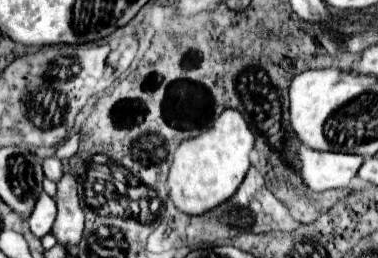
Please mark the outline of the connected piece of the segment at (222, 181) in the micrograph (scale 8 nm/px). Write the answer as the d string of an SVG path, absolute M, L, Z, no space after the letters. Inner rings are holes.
M227 108L213 122L213 126L205 128L201 134L183 140L175 152L175 160L169 172L169 194L175 206L187 214L207 212L207 208L215 208L239 188L243 176L249 170L249 154L255 144L255 134L245 122L243 114L235 108Z

